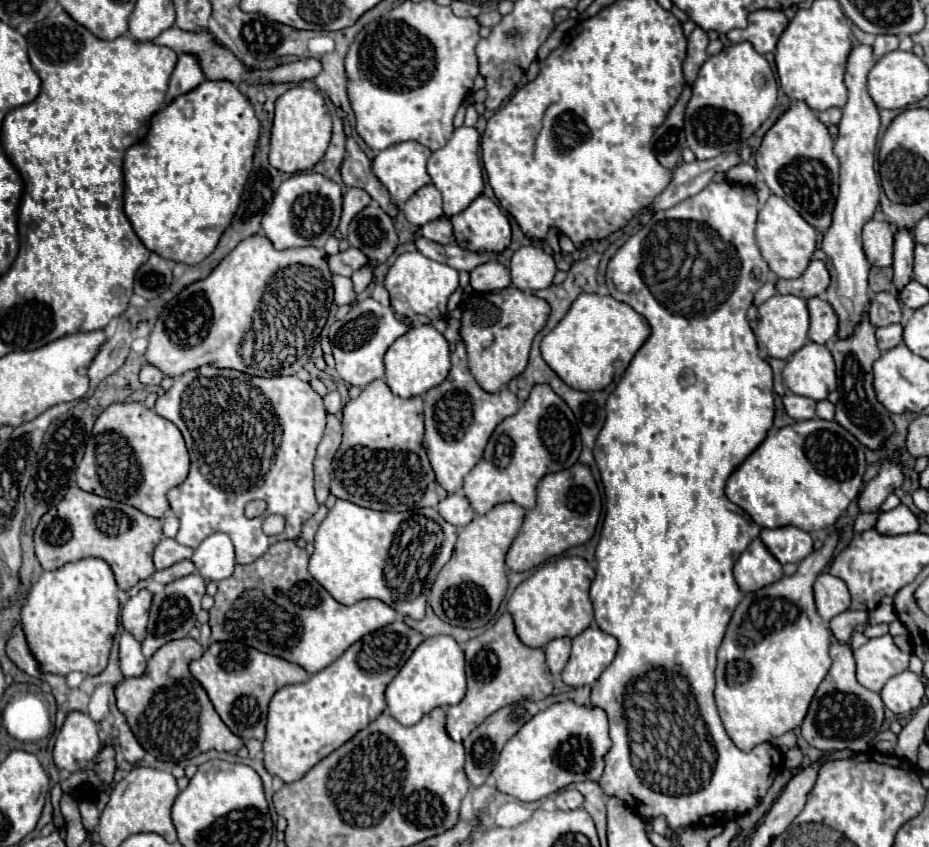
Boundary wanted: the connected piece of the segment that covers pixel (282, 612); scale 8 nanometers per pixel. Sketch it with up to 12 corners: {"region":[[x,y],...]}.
{"region":[[280,541],[218,583],[212,641],[310,675],[392,623],[338,603]]}

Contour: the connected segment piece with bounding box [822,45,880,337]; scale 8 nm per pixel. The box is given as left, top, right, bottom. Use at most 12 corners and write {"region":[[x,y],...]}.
{"region":[[854,45],[834,155],[840,193],[824,233],[838,337],[868,307],[862,227],[878,207],[880,129],[866,77],[876,59]]}

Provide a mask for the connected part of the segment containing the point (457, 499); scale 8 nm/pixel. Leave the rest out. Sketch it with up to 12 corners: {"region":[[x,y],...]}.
{"region":[[460,493],[438,503],[438,513],[452,525],[468,525],[474,509]]}

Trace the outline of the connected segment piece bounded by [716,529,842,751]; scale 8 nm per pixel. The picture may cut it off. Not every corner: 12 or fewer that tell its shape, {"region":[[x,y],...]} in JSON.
{"region":[[842,531],[746,593],[716,705],[742,751],[806,717],[830,629],[812,585]]}

